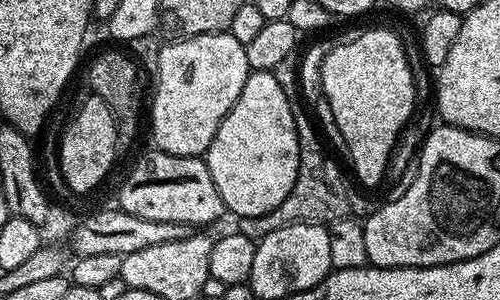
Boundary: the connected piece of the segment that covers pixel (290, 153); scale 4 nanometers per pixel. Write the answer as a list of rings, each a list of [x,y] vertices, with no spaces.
[[[271,70],[250,72],[244,83],[244,91],[240,91],[240,99],[236,99],[220,123],[214,142],[204,154],[204,160],[212,175],[212,183],[216,183],[216,191],[220,191],[223,206],[229,212],[231,209],[235,218],[268,215],[280,207],[284,199],[288,199],[288,191],[292,191],[292,183],[296,183],[300,167],[300,143],[296,135],[296,123],[292,119],[292,107],[288,107],[288,99]]]

